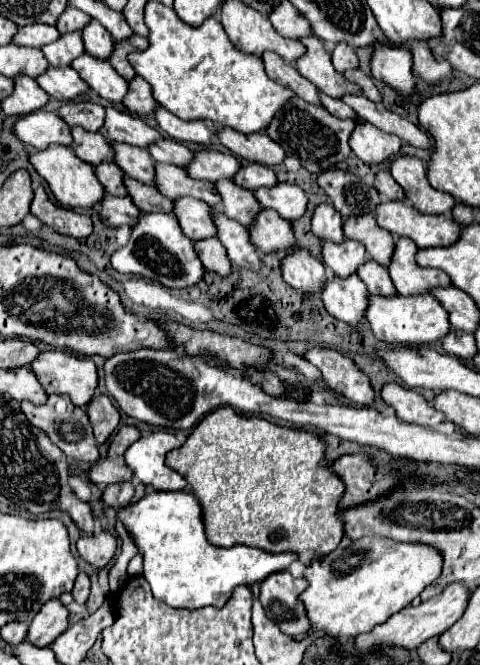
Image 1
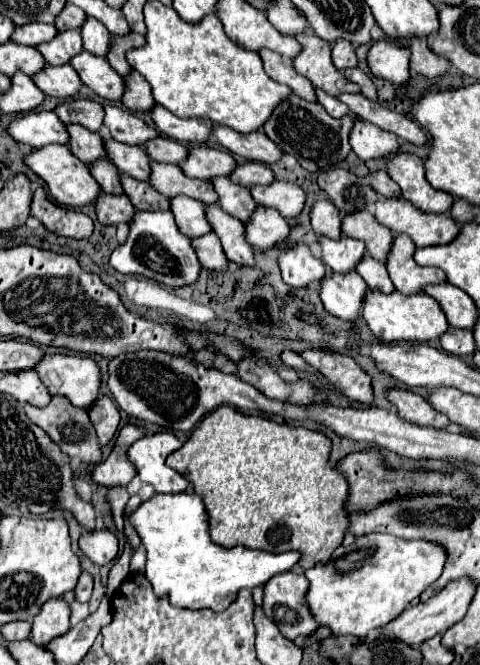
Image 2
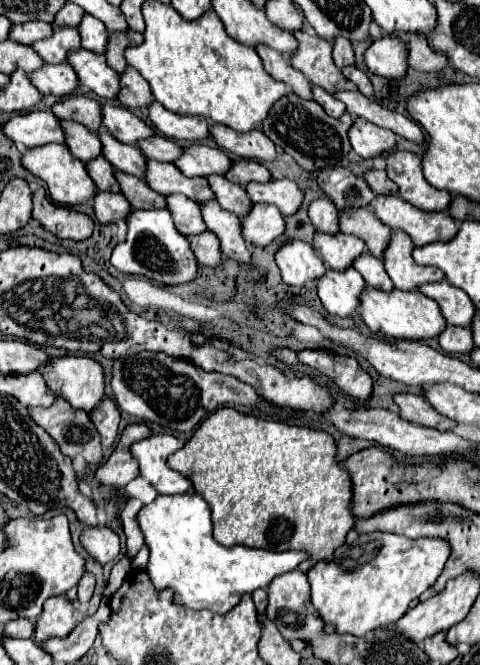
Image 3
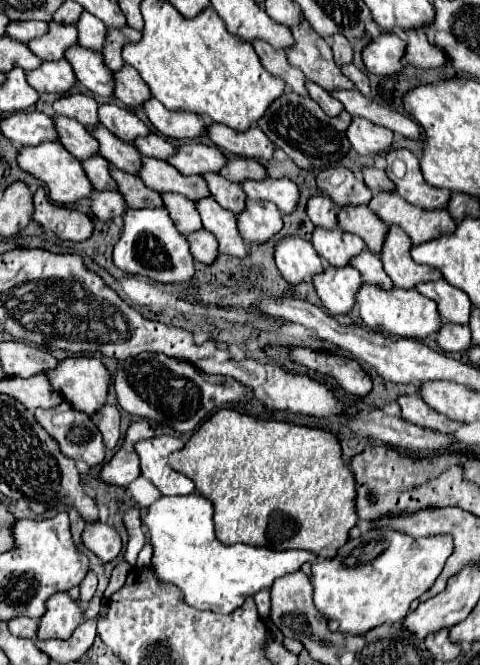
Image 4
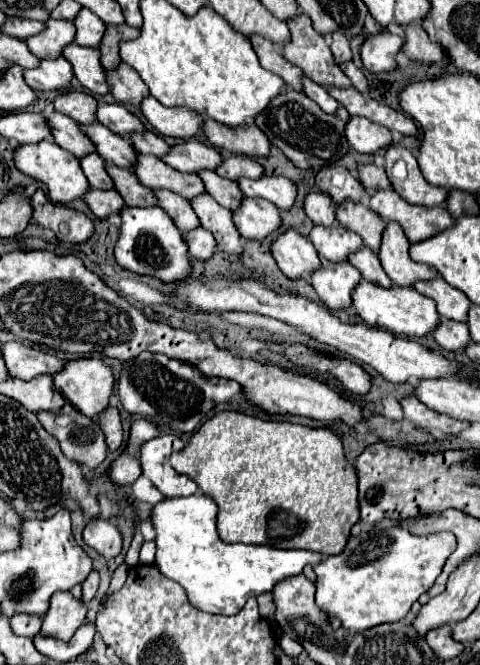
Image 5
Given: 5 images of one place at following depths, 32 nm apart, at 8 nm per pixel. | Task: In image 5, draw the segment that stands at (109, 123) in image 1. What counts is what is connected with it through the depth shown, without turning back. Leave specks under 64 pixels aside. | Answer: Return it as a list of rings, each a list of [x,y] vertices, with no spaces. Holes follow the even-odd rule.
[[[108,102],[108,104],[100,104],[96,108],[96,120],[104,126],[108,126],[112,132],[120,134],[120,136],[128,136],[132,132],[142,132],[144,126],[142,122],[128,112],[122,104],[118,102]]]

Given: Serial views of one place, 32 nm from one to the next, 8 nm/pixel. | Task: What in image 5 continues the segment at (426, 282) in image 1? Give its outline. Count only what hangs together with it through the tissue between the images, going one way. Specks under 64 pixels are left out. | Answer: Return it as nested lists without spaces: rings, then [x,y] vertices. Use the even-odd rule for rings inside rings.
[[[388,222],[382,232],[378,258],[392,282],[398,286],[412,286],[416,280],[434,280],[438,276],[436,268],[414,262],[408,256],[408,248],[410,242],[406,240],[400,224]]]

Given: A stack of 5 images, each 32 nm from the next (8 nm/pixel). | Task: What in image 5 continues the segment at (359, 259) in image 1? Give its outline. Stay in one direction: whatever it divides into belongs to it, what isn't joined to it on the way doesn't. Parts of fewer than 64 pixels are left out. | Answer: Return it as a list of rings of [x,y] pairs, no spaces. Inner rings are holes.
[[[338,222],[332,224],[332,228],[316,224],[308,238],[316,246],[318,254],[330,262],[342,262],[350,252],[362,248],[362,238],[348,228],[342,228]]]

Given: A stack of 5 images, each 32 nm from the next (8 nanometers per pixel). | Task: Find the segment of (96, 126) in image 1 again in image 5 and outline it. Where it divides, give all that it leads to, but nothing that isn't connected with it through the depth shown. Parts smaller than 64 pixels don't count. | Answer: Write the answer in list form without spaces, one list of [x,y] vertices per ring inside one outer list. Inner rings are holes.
[[[62,92],[54,98],[54,110],[70,116],[78,124],[90,124],[96,118],[96,98],[86,92]]]

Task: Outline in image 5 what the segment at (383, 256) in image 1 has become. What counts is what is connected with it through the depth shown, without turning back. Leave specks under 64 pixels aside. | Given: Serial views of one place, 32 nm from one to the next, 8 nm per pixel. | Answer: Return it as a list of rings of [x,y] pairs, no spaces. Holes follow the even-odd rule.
[[[344,200],[344,204],[340,204],[336,208],[336,220],[344,228],[350,228],[352,232],[356,232],[370,250],[378,252],[380,234],[382,234],[386,222],[380,216],[376,216],[376,212],[372,212],[370,208],[362,206],[358,202]]]

